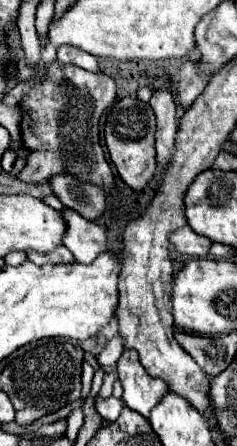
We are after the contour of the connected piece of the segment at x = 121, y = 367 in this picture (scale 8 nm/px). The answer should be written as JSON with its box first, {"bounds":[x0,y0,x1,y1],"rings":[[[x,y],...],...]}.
{"bounds":[117,351,169,419],"rings":[[[123,351],[121,359],[117,361],[117,373],[123,385],[125,405],[149,419],[151,409],[169,393],[167,385],[161,379],[149,377],[133,351]]]}

